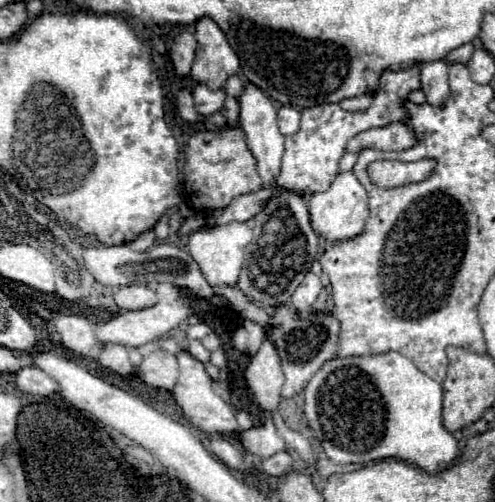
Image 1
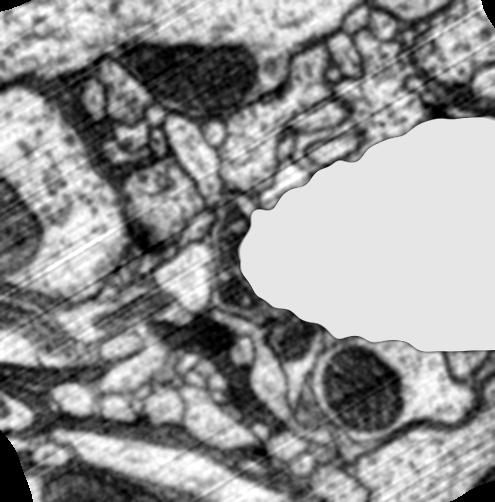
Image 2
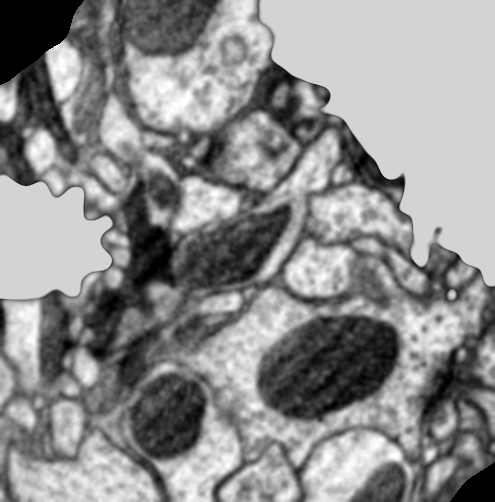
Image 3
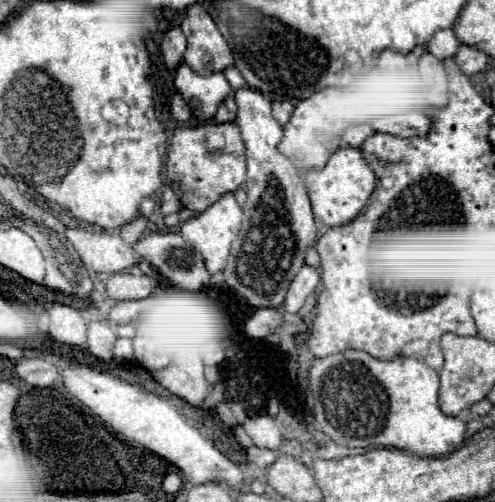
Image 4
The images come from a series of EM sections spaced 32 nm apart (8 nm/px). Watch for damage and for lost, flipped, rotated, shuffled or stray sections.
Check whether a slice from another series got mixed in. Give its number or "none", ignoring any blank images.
none

